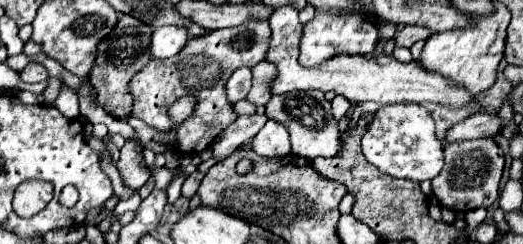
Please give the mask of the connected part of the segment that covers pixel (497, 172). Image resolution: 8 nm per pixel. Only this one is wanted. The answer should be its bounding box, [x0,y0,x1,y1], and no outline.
[431,139,503,211]

